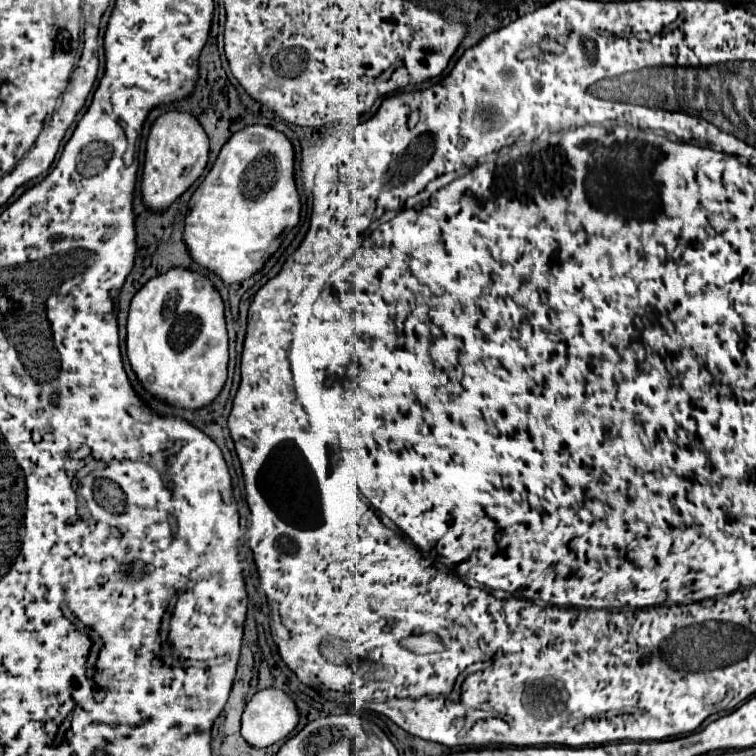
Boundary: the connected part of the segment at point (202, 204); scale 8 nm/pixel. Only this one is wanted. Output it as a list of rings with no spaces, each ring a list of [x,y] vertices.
[[[248,125],[234,133],[222,147],[216,163],[194,191],[184,223],[184,245],[196,265],[222,279],[224,285],[244,283],[254,277],[278,251],[284,237],[300,219],[300,197],[294,183],[294,149],[286,135],[264,125]]]

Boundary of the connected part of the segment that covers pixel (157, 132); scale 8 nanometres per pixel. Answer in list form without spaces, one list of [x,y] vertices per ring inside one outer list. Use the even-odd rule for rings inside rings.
[[[166,111],[150,129],[142,169],[142,201],[152,213],[166,213],[168,207],[202,175],[208,161],[208,135],[186,111]]]

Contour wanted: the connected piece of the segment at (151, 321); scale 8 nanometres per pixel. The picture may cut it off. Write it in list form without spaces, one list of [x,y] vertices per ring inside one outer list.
[[[176,267],[150,279],[130,303],[126,329],[128,361],[150,395],[178,409],[202,409],[218,397],[226,383],[228,333],[224,303],[206,277]]]

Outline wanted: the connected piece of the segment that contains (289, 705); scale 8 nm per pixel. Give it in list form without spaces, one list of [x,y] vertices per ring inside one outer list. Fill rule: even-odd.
[[[258,691],[242,713],[242,737],[248,745],[266,749],[286,739],[298,725],[298,709],[294,701],[278,691]]]

